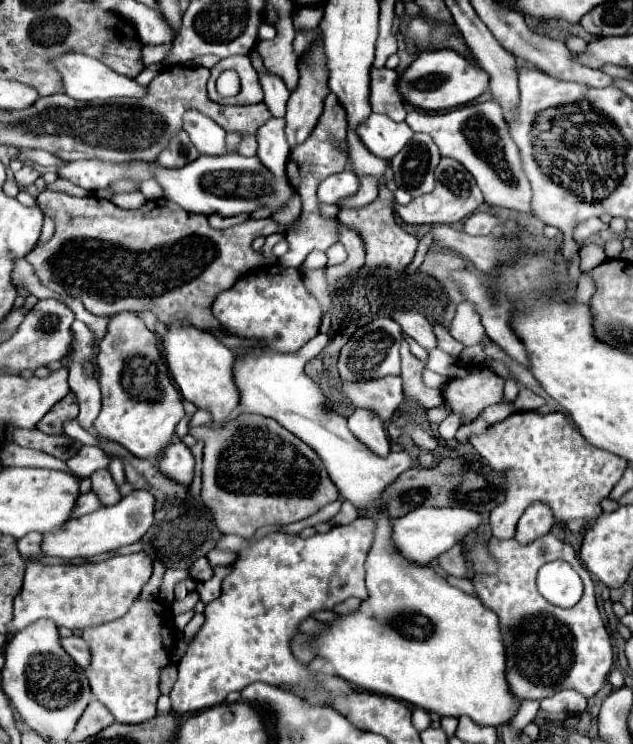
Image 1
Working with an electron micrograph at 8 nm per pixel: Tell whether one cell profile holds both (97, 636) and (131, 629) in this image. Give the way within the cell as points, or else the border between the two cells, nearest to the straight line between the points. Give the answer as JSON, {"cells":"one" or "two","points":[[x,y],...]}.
{"cells":"one","points":[[114,634]]}

